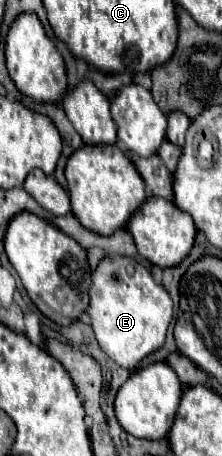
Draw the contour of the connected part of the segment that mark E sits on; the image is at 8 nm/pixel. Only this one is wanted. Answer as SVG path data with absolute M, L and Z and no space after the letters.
M104 258L92 274L88 316L100 348L122 368L134 370L142 358L164 346L172 320L172 298L152 274L132 258Z

